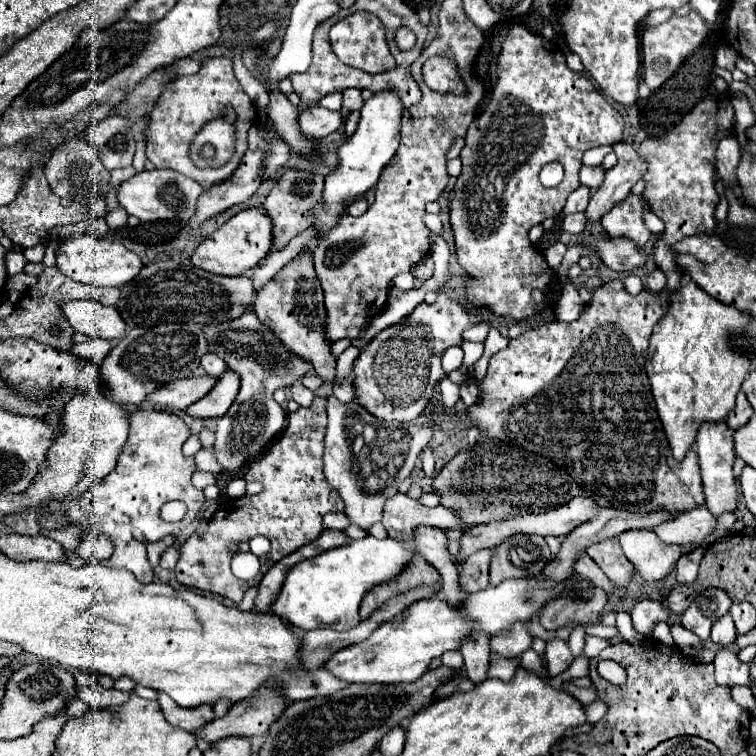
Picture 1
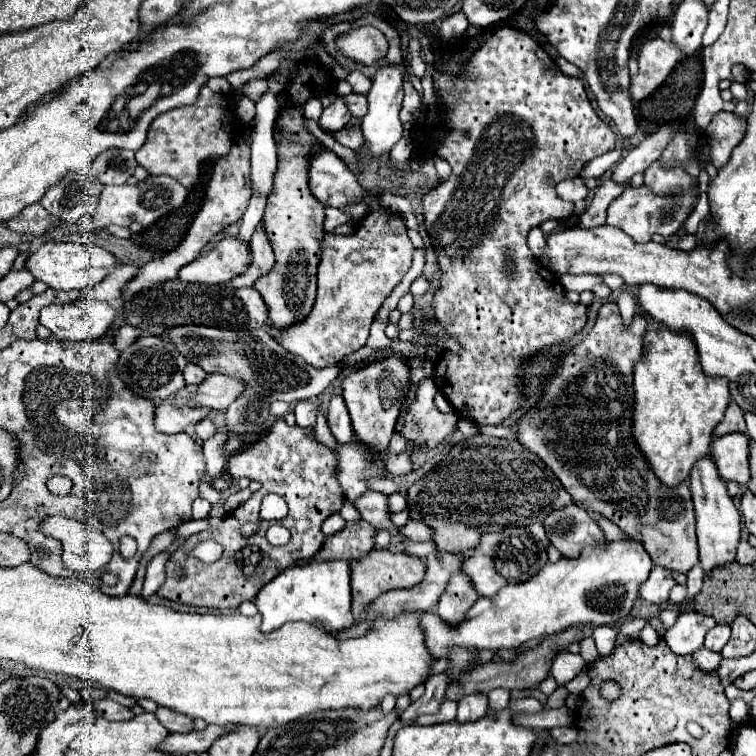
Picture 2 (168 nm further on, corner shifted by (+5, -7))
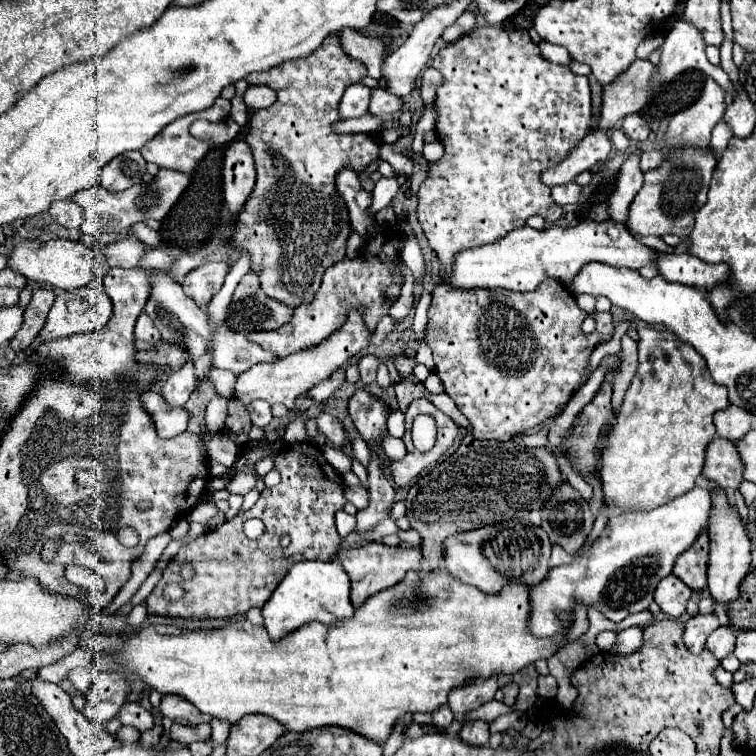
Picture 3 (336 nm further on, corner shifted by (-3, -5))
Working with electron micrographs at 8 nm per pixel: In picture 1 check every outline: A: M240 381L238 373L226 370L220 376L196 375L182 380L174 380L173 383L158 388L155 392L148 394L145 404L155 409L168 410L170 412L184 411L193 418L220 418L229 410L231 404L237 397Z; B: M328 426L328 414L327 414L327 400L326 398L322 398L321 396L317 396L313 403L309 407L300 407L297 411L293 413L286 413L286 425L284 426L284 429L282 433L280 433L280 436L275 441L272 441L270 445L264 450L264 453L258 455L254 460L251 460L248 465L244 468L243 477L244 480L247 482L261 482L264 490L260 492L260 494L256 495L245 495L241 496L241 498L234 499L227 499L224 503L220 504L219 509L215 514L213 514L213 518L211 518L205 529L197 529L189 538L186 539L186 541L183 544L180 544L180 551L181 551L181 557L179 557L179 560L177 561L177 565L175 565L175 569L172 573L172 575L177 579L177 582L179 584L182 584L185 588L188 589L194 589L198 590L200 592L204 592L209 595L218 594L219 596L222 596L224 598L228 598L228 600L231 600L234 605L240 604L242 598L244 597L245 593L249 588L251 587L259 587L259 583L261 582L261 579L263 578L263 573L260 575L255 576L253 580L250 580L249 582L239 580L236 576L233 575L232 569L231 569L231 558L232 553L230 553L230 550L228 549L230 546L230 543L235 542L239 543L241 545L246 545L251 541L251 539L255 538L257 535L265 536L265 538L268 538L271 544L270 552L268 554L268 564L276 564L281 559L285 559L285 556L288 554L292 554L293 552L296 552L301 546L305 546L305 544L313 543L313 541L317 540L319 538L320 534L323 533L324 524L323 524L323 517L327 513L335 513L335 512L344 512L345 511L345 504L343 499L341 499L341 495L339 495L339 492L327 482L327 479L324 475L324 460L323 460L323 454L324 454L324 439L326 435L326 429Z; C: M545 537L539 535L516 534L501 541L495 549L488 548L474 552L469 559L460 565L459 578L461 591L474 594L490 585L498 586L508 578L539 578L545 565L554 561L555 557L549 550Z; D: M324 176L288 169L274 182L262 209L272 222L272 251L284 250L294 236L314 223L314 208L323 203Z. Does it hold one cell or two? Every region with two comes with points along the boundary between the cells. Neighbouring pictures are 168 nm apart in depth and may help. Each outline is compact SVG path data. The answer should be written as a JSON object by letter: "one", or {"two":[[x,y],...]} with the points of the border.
{"A":{"two":[[220,376],[207,394],[197,399],[184,411]]},"B":"one","C":{"two":[[493,549],[489,557],[488,577],[490,584]]},"D":"one"}

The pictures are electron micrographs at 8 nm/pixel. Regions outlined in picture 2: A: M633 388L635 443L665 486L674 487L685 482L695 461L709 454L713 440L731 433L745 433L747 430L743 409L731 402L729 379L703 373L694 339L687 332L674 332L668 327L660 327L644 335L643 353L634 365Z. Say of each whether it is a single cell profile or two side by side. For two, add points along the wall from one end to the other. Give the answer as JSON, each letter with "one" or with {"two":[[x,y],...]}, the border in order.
{"A":{"two":[[731,402],[727,406],[723,417],[713,429],[713,439]]}}

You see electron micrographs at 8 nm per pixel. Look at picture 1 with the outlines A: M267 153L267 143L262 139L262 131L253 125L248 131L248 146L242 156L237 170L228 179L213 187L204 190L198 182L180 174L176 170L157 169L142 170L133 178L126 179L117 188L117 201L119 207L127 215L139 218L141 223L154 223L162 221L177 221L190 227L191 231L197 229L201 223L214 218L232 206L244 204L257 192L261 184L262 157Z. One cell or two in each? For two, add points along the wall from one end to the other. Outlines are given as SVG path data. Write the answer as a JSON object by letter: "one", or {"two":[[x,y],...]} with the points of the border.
{"A":{"two":[[204,190],[196,199],[195,210],[187,225]]}}

